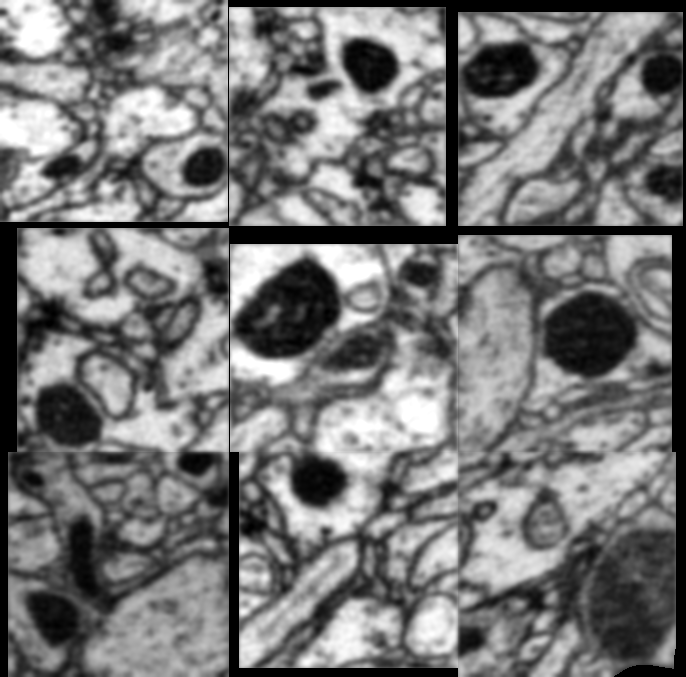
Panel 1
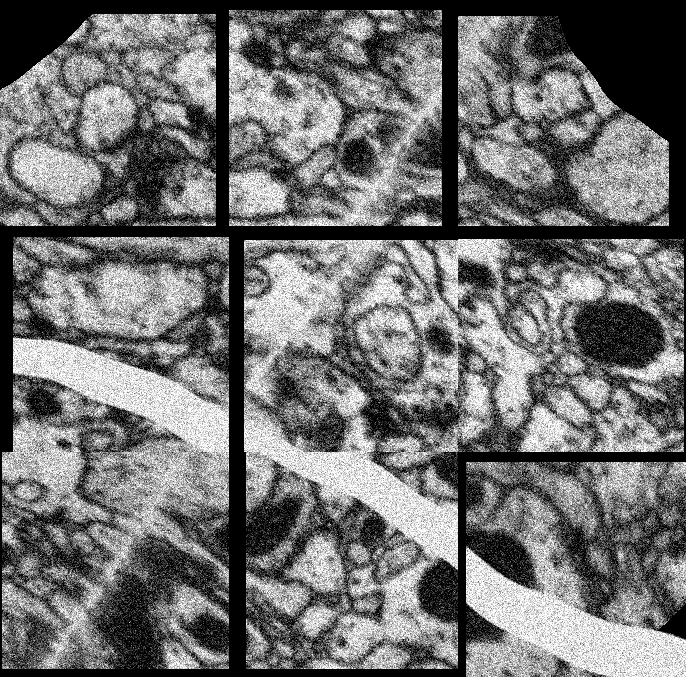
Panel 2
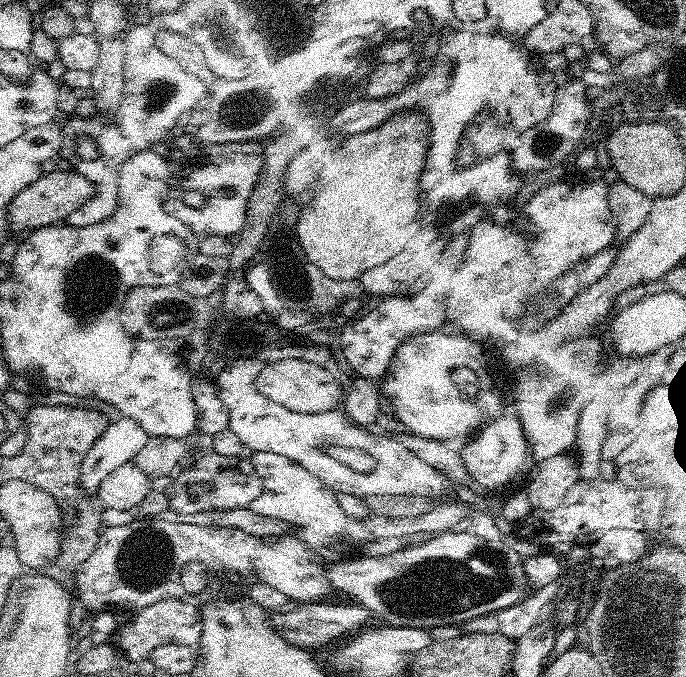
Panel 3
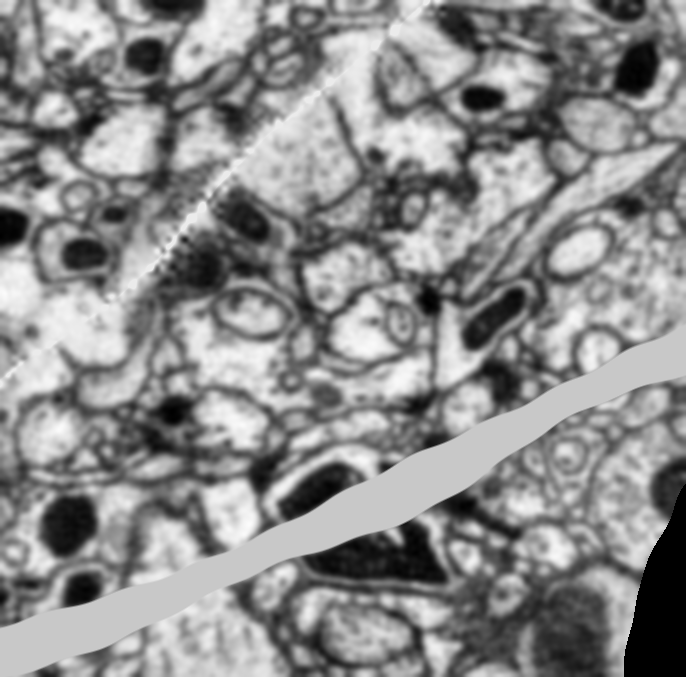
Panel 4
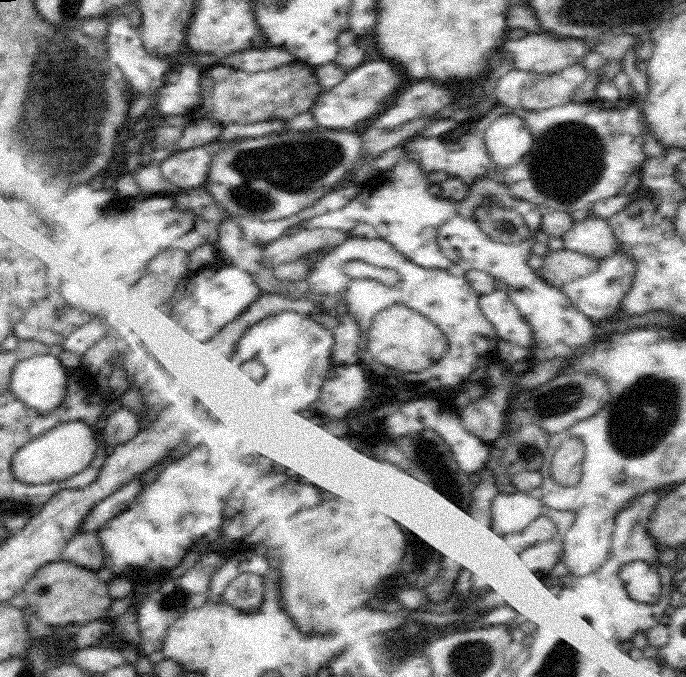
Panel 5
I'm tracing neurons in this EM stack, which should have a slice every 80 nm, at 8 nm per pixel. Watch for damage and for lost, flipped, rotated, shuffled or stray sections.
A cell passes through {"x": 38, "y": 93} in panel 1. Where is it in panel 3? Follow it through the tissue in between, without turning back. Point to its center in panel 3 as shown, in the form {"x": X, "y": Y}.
{"x": 573, "y": 20}

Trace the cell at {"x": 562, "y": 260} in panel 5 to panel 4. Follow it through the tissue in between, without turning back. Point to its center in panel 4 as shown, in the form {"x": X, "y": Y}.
{"x": 92, "y": 392}

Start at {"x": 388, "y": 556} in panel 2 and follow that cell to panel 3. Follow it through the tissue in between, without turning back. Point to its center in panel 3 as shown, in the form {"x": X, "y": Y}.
{"x": 167, "y": 250}

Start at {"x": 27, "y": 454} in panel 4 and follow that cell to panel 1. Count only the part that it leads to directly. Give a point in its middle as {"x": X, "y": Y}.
{"x": 567, "y": 260}

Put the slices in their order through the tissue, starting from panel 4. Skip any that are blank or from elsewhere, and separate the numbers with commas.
4, 3, 5, 2, 1

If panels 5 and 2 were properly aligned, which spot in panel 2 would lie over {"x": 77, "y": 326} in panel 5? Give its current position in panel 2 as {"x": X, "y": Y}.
{"x": 169, "y": 95}

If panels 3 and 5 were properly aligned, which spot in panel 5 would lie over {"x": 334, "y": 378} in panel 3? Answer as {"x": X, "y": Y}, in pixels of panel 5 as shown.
{"x": 373, "y": 351}

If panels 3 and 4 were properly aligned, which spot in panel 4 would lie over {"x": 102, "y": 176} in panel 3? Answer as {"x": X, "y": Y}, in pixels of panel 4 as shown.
{"x": 16, "y": 126}

